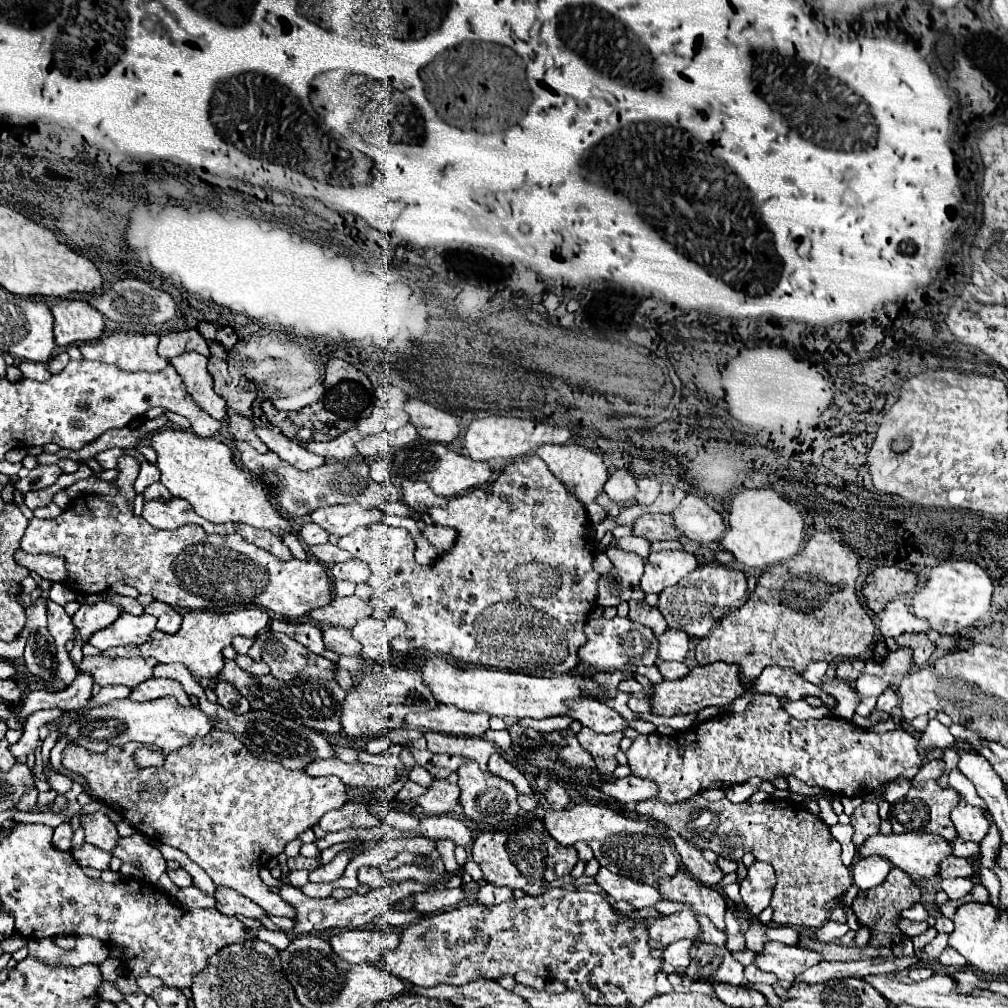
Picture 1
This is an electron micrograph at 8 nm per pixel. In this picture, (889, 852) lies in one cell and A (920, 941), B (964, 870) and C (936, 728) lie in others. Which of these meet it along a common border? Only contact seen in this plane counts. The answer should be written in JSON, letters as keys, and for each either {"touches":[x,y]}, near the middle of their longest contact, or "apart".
{"A":"apart","B":{"touches":[939,864]},"C":"apart"}

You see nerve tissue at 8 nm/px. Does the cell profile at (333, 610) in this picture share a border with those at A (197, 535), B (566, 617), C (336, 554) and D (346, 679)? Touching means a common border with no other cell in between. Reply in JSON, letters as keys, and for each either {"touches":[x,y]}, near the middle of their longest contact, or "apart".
{"A":{"touches":[322,605]},"B":{"touches":[357,622]},"C":"apart","D":"apart"}

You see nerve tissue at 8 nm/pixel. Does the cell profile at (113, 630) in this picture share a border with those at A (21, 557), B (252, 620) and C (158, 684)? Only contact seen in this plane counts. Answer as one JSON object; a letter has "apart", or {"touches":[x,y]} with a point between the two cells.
{"A":"apart","B":{"touches":[146,639]},"C":"apart"}

